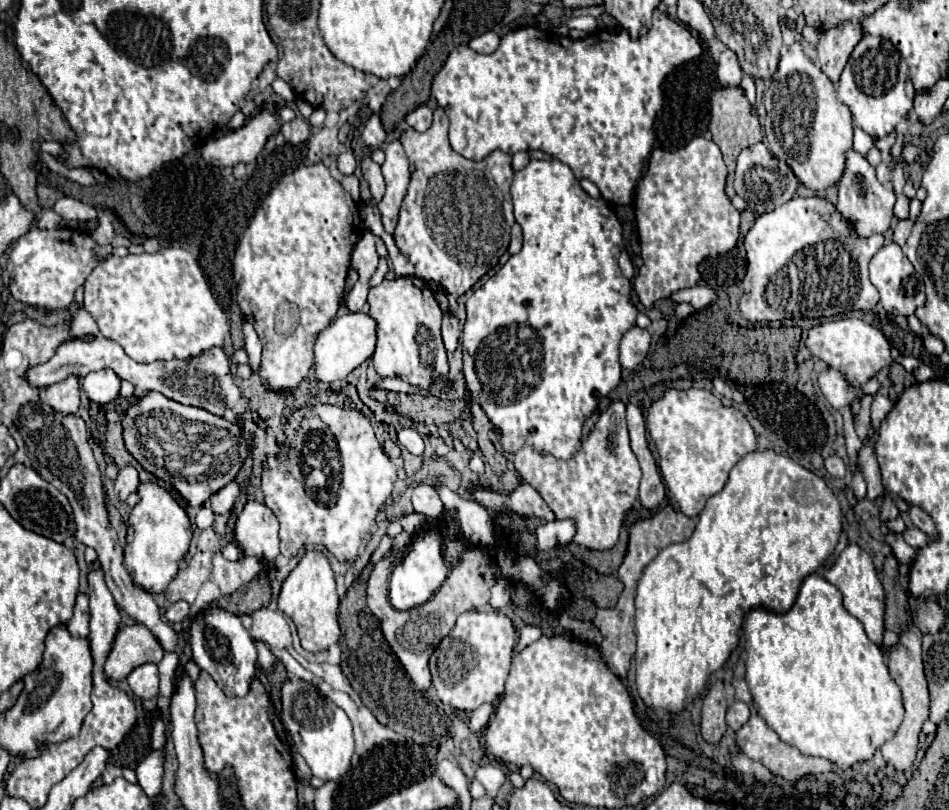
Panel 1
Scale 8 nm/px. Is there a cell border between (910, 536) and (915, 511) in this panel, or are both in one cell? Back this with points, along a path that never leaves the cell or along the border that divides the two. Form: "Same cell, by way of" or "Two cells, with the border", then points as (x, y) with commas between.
Two cells, with the border (915, 527), (922, 530), (922, 532), (925, 532), (930, 538)

